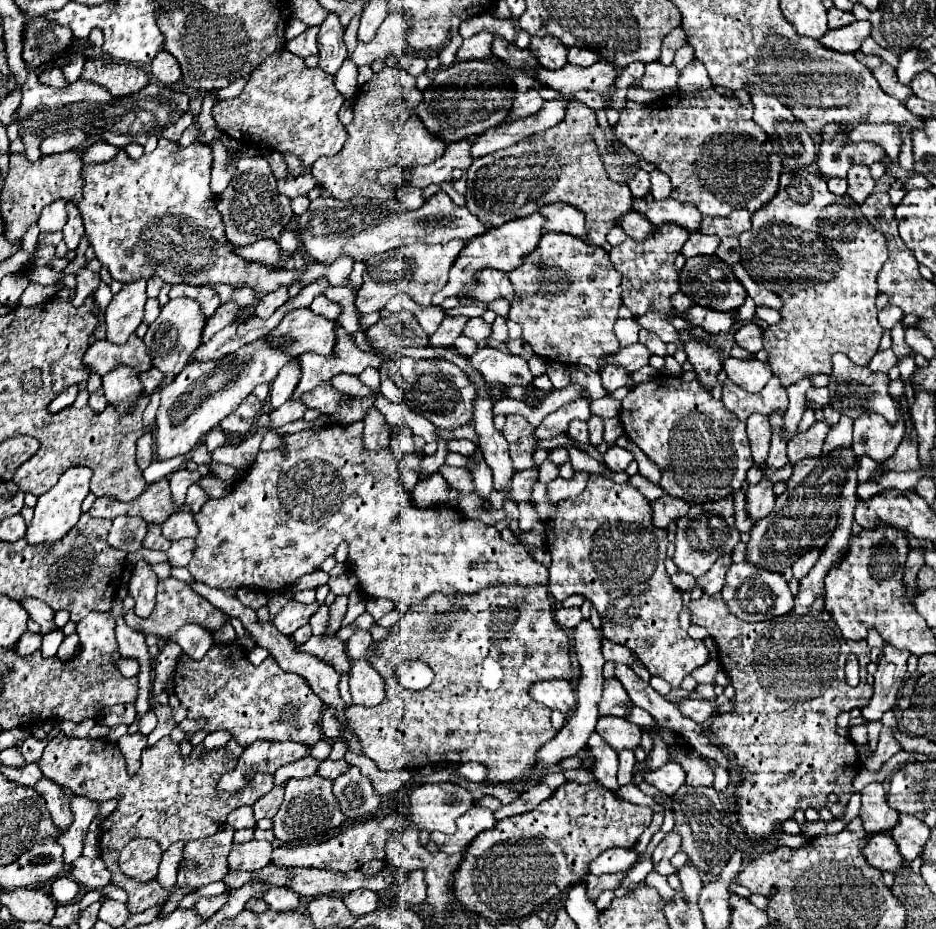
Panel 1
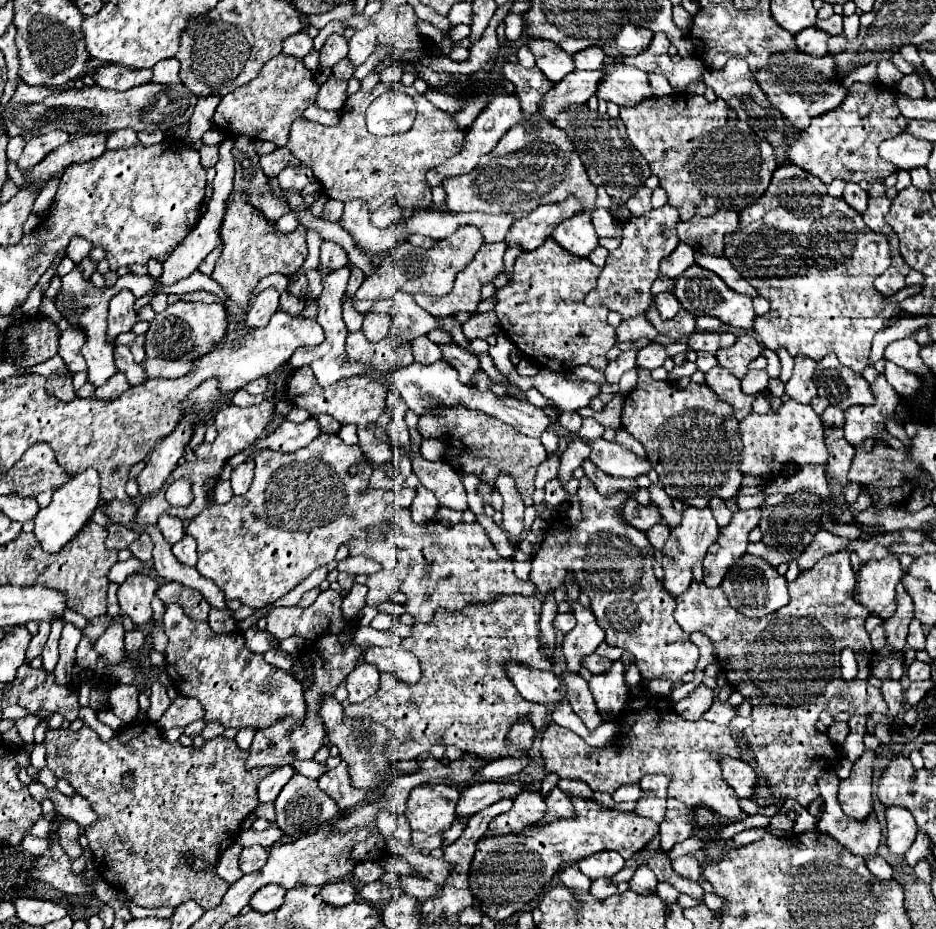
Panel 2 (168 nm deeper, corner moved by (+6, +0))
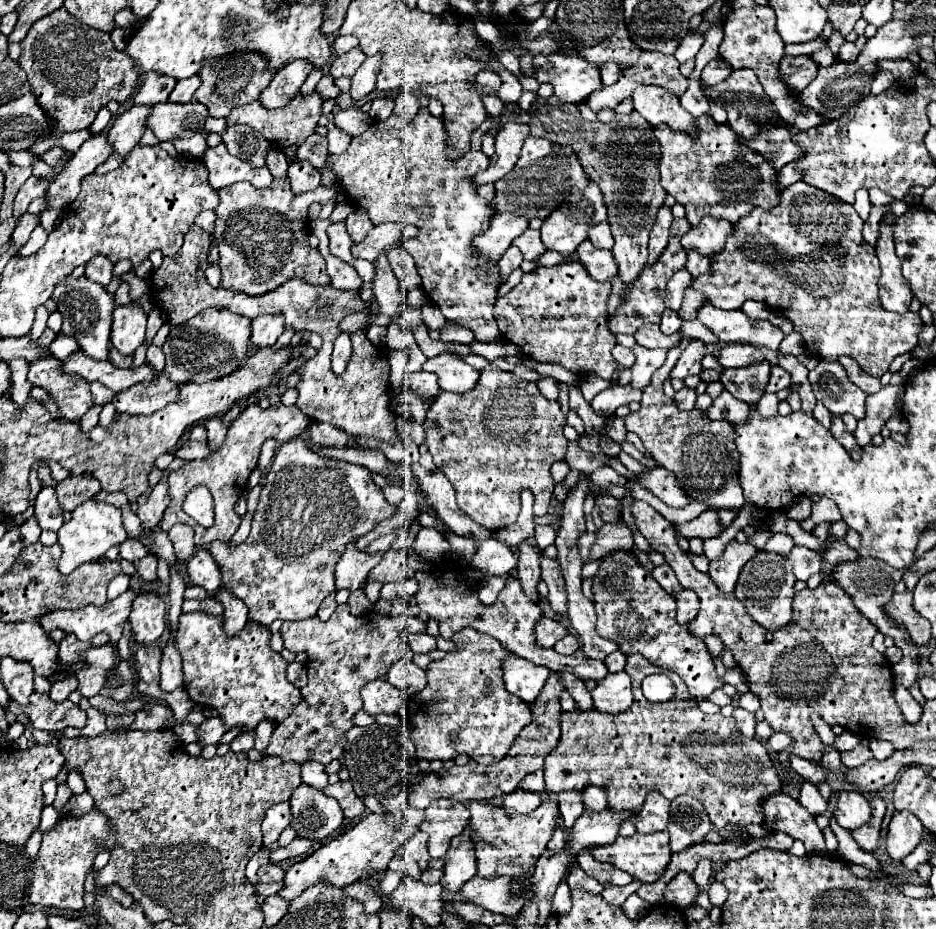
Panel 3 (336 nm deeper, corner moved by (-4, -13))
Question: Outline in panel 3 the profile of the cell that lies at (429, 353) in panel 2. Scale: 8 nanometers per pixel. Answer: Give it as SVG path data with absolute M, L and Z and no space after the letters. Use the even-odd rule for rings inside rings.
M420 370L420 372L410 374L406 386L416 390L422 398L426 398L426 392L430 392L430 396L434 396L434 394L438 394L438 376L434 376L432 372Z

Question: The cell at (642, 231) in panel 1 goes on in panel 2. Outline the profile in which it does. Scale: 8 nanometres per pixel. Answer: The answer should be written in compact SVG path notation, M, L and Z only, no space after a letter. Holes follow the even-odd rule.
M594 209L592 211L592 225L598 233L598 237L612 237L616 229L616 221L606 209Z

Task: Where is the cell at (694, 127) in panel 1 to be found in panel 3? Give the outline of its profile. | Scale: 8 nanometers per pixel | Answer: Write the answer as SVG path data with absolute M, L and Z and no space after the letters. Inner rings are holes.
M700 116L696 128L696 138L686 132L676 132L666 124L654 128L654 136L660 142L660 184L686 208L686 218L692 226L704 216L724 218L736 224L754 208L770 210L778 206L778 172L768 158L748 148L728 124L718 124L708 116Z

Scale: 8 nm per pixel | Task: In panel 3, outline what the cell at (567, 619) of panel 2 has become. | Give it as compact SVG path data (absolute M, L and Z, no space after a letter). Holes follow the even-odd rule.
M568 634L562 640L558 640L558 644L554 646L554 650L556 652L562 652L562 654L574 654L578 650L578 646L580 646L578 644L578 638L572 636L572 634Z

